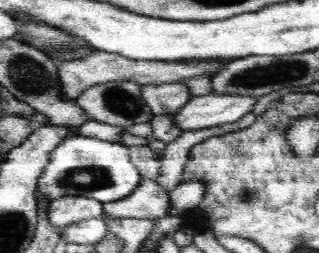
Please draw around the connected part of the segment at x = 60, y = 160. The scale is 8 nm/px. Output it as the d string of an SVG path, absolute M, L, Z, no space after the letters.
M80 135L61 141L55 151L51 152L46 167L40 173L37 199L56 201L64 195L75 195L90 197L106 204L132 195L140 187L143 178L136 164L132 164L128 147L118 142Z

